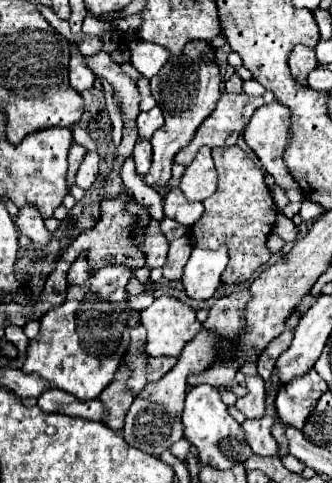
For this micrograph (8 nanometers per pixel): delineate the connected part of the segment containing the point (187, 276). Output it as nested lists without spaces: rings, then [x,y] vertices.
[[[220,245],[218,249],[198,249],[194,247],[182,275],[186,295],[198,301],[210,299],[220,285],[220,275],[228,263],[228,249]]]

